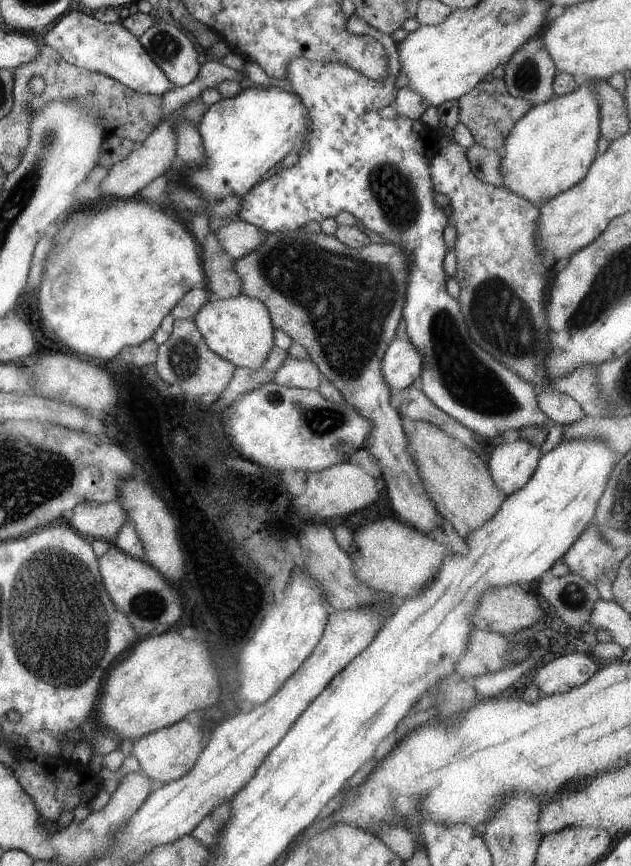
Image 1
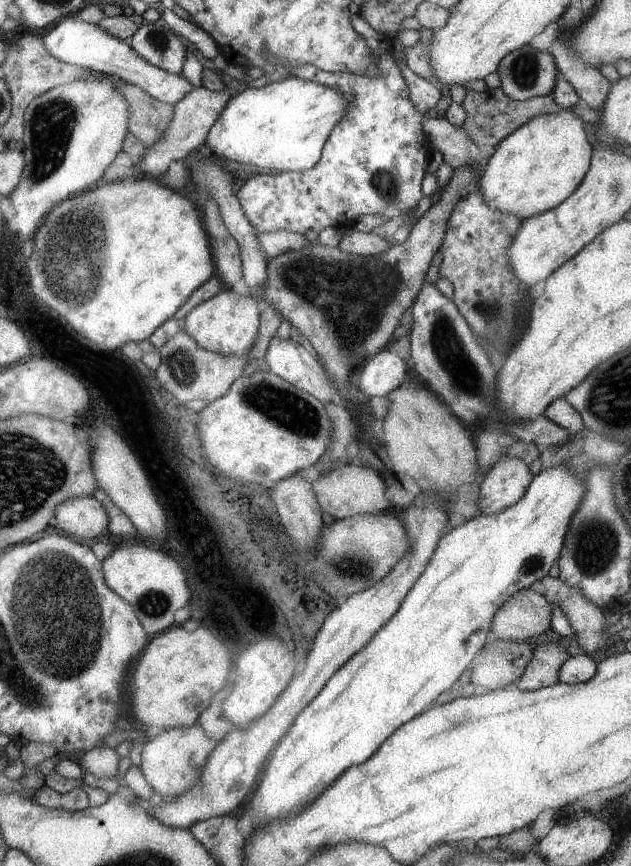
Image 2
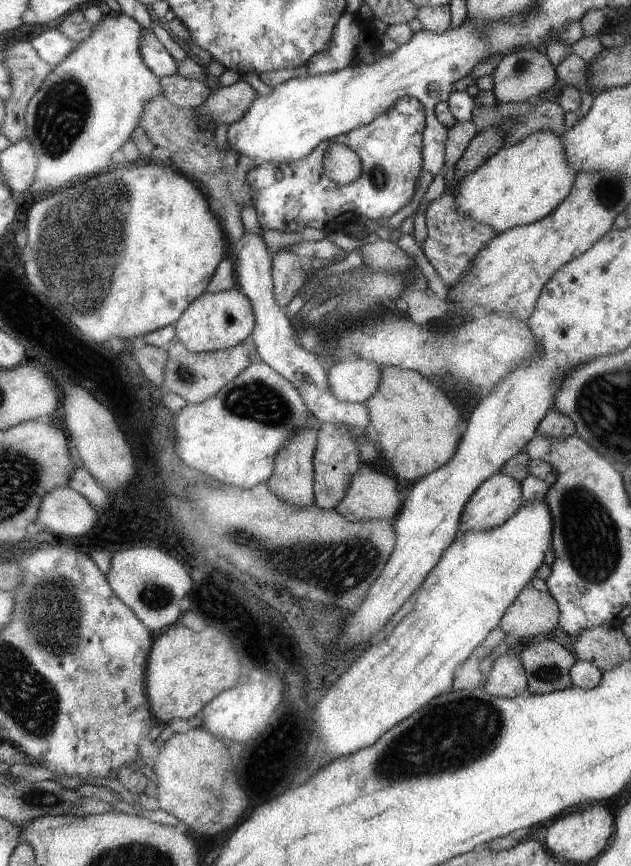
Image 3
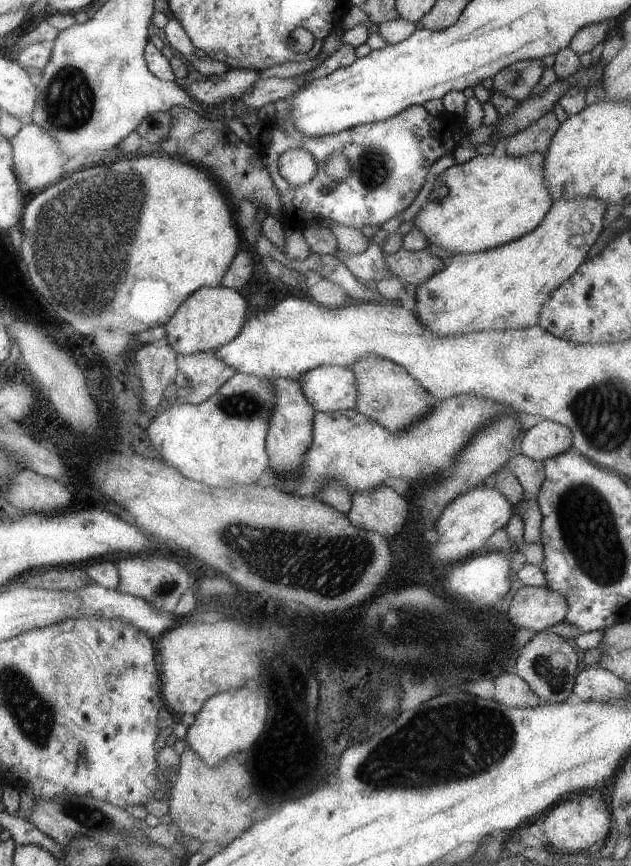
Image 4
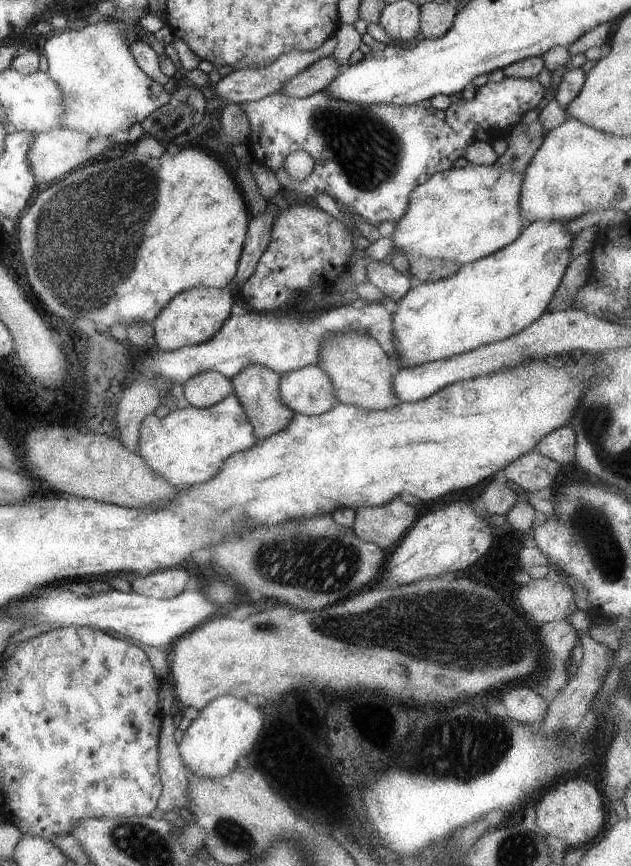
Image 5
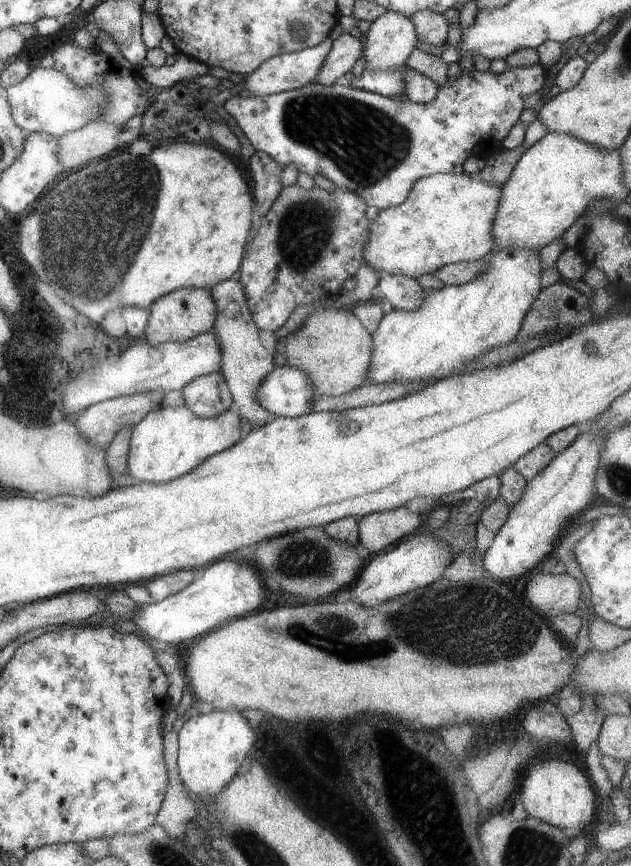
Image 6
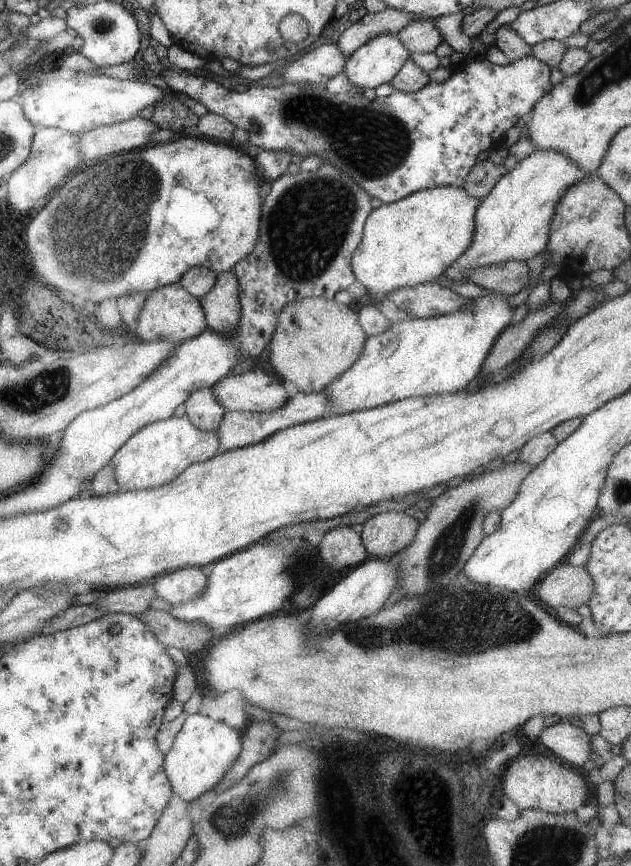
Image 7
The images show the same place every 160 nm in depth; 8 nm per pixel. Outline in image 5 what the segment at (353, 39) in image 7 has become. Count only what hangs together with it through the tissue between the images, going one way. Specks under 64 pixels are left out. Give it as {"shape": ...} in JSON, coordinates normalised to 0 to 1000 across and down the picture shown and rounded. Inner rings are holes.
{"shape":[[[528,64],[513,65],[450,95],[439,107],[460,112],[490,111],[498,106],[517,103],[539,82],[540,79]]]}

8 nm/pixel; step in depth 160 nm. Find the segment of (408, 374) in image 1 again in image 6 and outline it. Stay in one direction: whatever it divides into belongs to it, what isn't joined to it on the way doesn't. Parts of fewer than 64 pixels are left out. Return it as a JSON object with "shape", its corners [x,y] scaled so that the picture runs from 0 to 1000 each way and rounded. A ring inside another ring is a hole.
{"shape":[[[453,420],[429,426],[403,450],[406,465],[434,482],[487,478],[498,457],[482,430]]]}

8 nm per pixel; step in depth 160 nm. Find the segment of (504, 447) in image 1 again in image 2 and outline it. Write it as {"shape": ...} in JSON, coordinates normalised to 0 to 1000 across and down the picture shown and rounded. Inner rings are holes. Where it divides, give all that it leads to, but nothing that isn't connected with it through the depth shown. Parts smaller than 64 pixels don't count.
{"shape":[[[794,527],[764,551],[756,587],[764,594],[781,594],[816,582],[842,554],[843,548],[832,531]]]}

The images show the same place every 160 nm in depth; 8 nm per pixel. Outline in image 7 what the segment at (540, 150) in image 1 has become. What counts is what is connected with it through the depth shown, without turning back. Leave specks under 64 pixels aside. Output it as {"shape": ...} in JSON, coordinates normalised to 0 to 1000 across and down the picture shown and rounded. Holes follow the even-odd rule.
{"shape":[[[683,216],[653,222],[618,234],[605,234],[591,241],[578,253],[572,277],[556,296],[561,322],[580,333],[578,342],[601,349],[613,345],[615,339],[628,333],[688,326],[746,279],[753,241],[761,231],[743,226],[732,216]]]}

